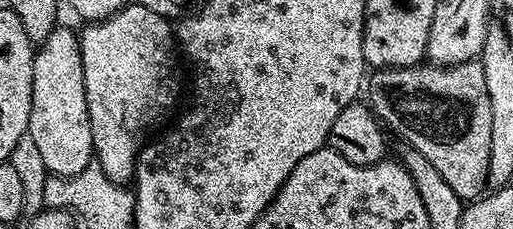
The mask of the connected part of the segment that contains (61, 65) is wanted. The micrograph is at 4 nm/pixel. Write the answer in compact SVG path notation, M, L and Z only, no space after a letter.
M59 24L34 51L28 142L34 145L39 160L56 178L71 178L84 172L94 158L84 88L84 64L78 39L79 35L75 31L73 34L65 24Z

